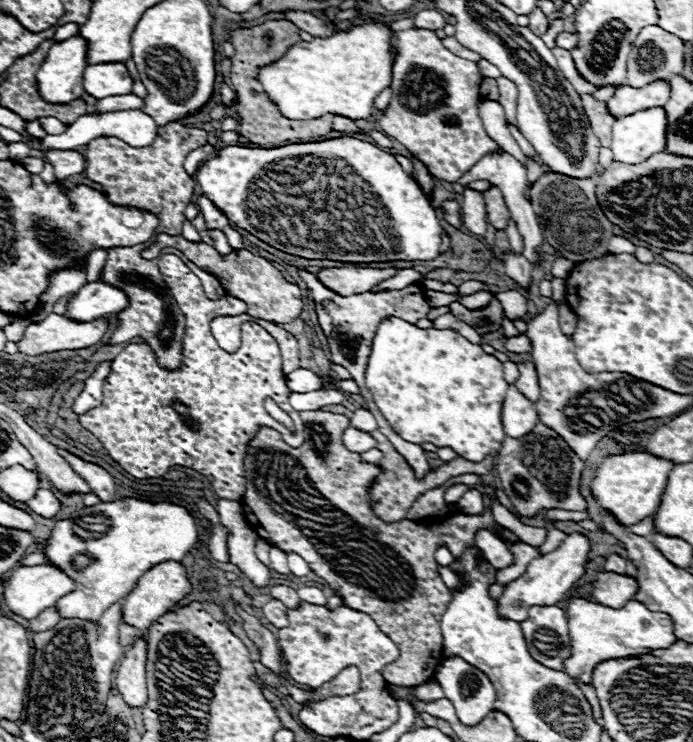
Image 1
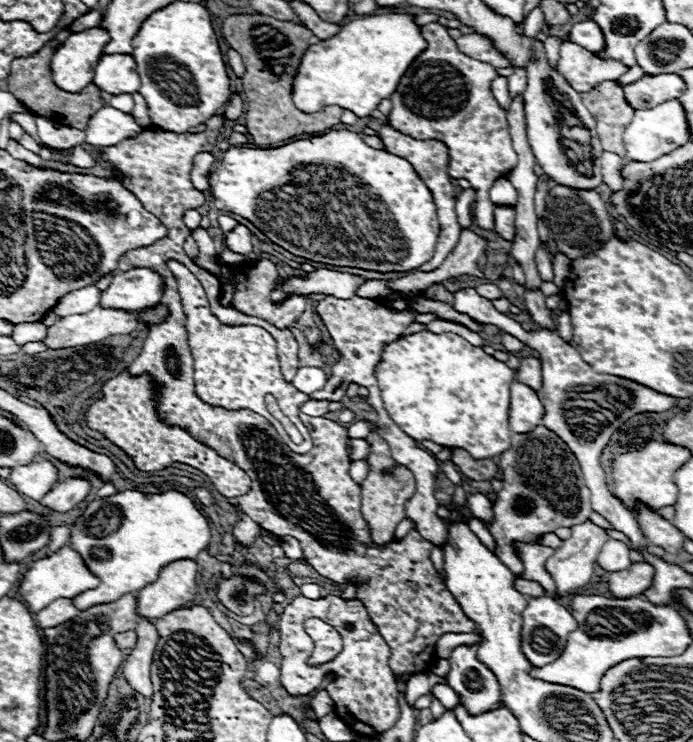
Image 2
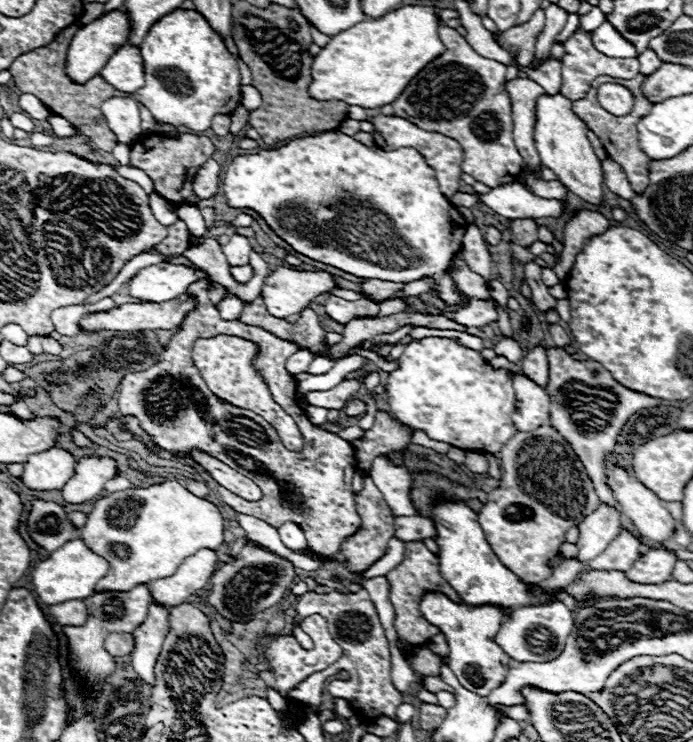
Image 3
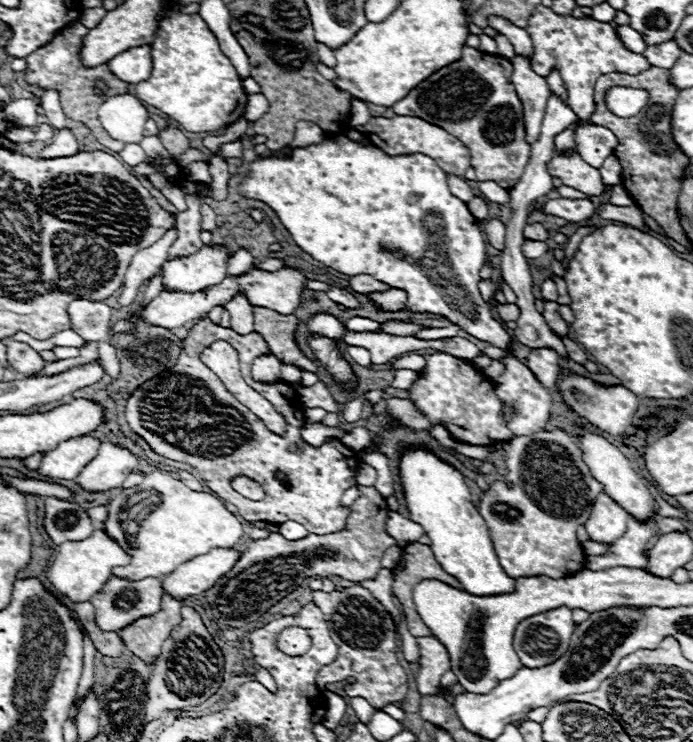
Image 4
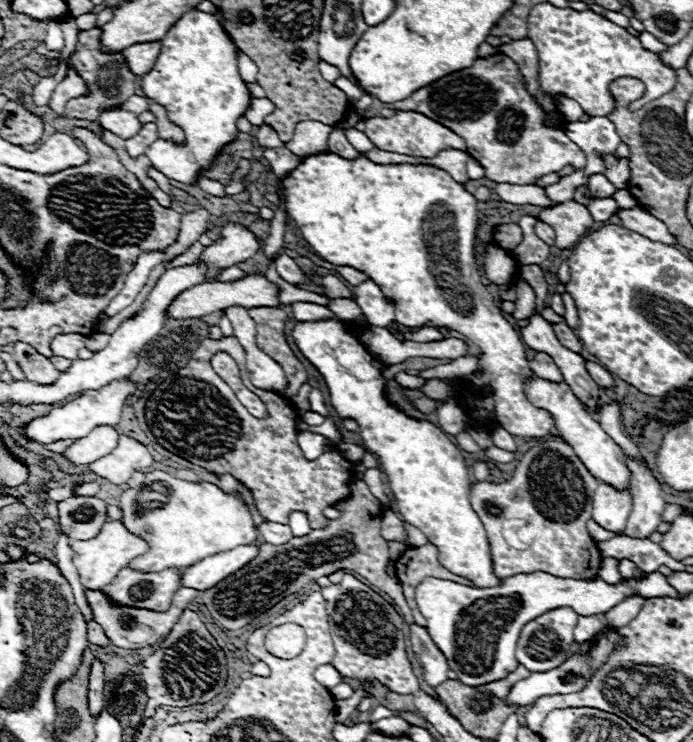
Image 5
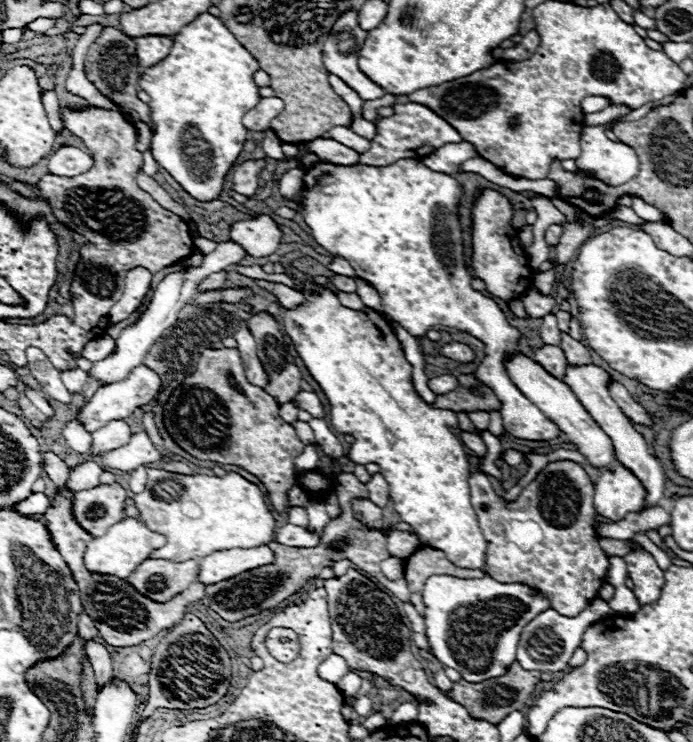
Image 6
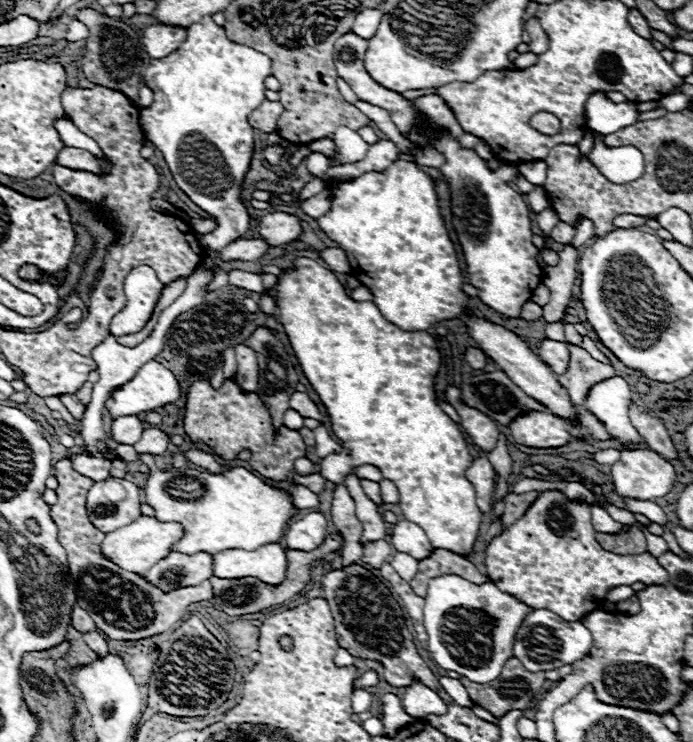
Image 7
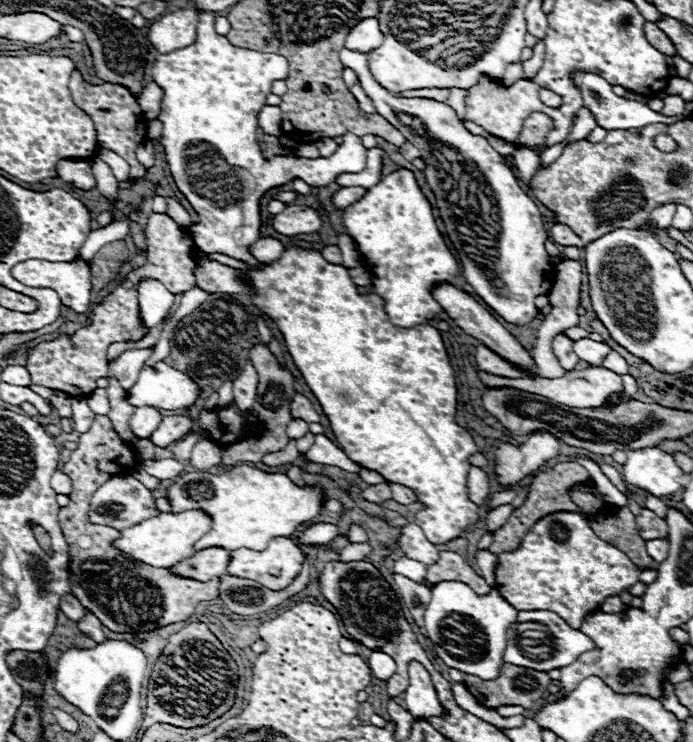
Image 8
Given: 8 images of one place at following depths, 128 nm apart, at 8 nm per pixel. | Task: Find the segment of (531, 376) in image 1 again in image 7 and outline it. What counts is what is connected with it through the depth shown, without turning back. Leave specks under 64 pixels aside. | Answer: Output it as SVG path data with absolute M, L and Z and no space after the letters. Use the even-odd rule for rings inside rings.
M542 340L538 346L538 356L556 374L564 374L570 362L570 352L566 348L566 342L556 342L556 340Z

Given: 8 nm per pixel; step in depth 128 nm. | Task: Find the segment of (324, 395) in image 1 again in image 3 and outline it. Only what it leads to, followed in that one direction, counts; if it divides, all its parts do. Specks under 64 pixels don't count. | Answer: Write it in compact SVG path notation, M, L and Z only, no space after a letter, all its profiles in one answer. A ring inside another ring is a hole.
M306 406L306 416L314 422L314 424L324 424L326 422L326 408L320 408L320 406Z

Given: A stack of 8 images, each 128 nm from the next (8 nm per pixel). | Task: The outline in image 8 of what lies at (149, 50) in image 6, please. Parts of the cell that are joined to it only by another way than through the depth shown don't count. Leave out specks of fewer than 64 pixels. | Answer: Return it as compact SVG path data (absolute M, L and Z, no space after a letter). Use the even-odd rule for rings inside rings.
M182 8L160 16L152 26L148 26L148 40L160 54L168 54L194 42L196 24L198 10Z

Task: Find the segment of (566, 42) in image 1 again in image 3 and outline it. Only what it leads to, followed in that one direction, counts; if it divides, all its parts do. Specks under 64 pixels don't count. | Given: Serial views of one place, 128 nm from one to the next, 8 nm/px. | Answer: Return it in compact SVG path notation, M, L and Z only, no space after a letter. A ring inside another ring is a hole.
M604 22L596 30L592 30L592 44L596 46L596 50L600 50L602 54L608 54L612 58L636 56L636 48L630 42L626 42L608 22Z

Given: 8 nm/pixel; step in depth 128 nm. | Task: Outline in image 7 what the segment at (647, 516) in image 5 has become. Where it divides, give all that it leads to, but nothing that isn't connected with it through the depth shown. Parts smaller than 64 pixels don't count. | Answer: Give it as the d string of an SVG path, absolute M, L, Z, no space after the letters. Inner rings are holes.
M616 376L594 384L584 400L584 408L592 410L592 414L596 414L600 422L604 422L608 434L612 434L616 442L636 444L642 440L642 436L636 432L628 418L630 398L632 392L628 382Z

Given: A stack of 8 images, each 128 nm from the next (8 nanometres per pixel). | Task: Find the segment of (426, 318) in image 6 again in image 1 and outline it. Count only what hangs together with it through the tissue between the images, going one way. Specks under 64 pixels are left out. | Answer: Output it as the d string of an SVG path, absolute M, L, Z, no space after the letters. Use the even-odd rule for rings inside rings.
M358 138L288 144L282 148L226 146L198 166L196 182L226 218L262 242L294 256L338 262L432 260L440 252L442 228L436 210L422 196L392 154ZM510 386L504 404L502 404L502 428L504 434L510 438L522 438L532 432L532 428L538 424L536 408L530 400L526 400L516 386Z

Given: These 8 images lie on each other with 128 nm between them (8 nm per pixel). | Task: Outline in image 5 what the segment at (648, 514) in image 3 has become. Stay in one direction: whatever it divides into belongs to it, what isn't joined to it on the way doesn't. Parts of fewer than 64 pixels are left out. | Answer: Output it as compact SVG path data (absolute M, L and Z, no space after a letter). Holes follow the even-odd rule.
M534 376L526 384L526 392L528 392L528 398L532 400L534 406L540 406L554 416L554 422L556 422L556 428L558 428L560 436L576 450L576 456L584 462L584 466L588 466L592 476L596 476L602 482L608 482L610 486L616 486L616 490L630 490L630 470L626 466L624 452L600 428L600 424L584 410L580 400L572 394L572 390L566 384L548 382L548 380L542 380L542 378Z

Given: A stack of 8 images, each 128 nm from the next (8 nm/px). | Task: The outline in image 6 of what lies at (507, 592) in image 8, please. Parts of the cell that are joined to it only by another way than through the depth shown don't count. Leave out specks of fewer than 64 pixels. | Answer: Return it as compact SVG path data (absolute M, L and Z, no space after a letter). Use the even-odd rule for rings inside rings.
M473 411L468 413L468 417L472 420L472 424L476 426L476 430L486 430L490 424L490 416L485 411ZM462 432L462 434L460 434L460 440L464 442L464 446L466 446L466 448L470 448L470 450L474 451L476 456L482 456L482 454L486 452L484 442L482 442L482 438L480 438L478 434L468 434L468 432ZM550 462L542 472L538 472L538 476L522 490L522 494L514 502L506 502L502 496L494 494L488 476L476 470L470 476L470 494L470 502L488 542L484 572L490 578L498 582L524 582L536 586L552 598L552 608L564 616L576 616L598 596L598 590L604 584L608 572L608 556L598 546L598 536L592 524L592 516L596 516L592 502L594 482L578 462ZM636 552L626 556L626 564L638 602L642 606L656 602L664 586L664 572L658 568L656 560L648 552Z

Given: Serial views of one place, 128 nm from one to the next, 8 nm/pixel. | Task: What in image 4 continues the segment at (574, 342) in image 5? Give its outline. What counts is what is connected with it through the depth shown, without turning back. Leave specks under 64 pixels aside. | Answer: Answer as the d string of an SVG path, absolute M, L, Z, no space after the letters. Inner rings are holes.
M542 298L542 302L544 302L544 320L548 322L548 326L556 332L556 334L568 334L568 324L560 318L560 314L558 314L558 302L550 302L550 300L544 300Z

